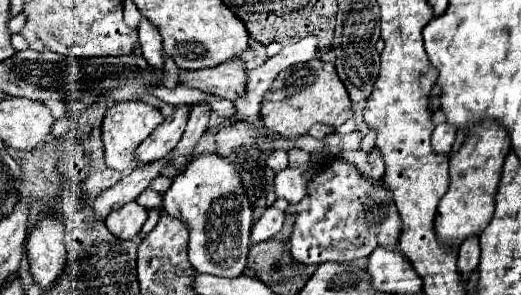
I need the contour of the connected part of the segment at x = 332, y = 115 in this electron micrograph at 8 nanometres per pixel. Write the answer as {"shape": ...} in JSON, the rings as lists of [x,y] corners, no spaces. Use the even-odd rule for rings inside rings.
{"shape":[[[312,59],[308,63],[302,63],[300,67],[294,67],[294,69],[298,69],[298,71],[288,75],[286,79],[280,77],[262,101],[260,115],[264,119],[264,127],[272,135],[292,139],[296,135],[306,133],[314,123],[326,123],[326,125],[338,127],[346,119],[352,117],[352,113],[354,113],[352,103],[348,99],[348,93],[346,93],[342,81],[338,79],[332,63],[326,63],[322,59]],[[304,85],[308,85],[308,87],[304,87]],[[280,87],[284,87],[284,89],[280,89]]]}

